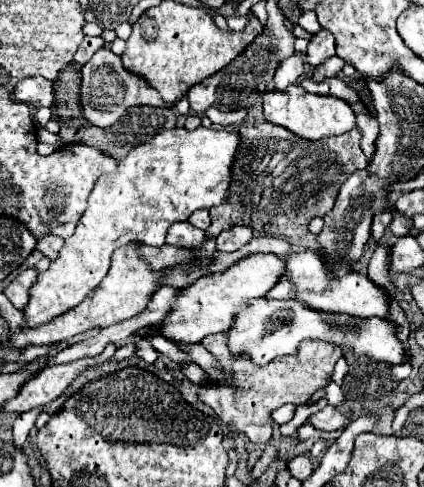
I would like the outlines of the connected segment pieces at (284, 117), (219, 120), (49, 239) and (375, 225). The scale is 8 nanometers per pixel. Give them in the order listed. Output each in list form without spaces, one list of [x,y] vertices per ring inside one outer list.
[[[292,84],[286,90],[272,90],[264,96],[264,118],[272,124],[284,126],[300,138],[320,140],[324,136],[340,136],[356,126],[356,116],[348,102],[342,102],[334,96],[318,96],[302,90],[300,84]]]
[[[210,107],[206,111],[206,116],[213,124],[218,124],[223,127],[240,124],[246,116],[248,116],[247,109],[234,110],[230,112],[220,112],[215,107]]]
[[[44,236],[36,248],[38,248],[38,252],[42,252],[42,256],[46,256],[48,260],[54,260],[54,258],[58,258],[62,244],[64,244],[64,240],[58,236]]]
[[[382,212],[382,214],[376,214],[376,216],[374,216],[374,220],[372,220],[372,230],[370,230],[374,242],[378,242],[378,240],[384,236],[386,228],[390,226],[390,222],[392,222],[392,214],[390,214],[390,212]]]

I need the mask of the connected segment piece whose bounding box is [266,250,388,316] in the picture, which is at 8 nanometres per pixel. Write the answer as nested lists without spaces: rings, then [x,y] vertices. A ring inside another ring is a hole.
[[[312,250],[292,252],[288,258],[284,258],[284,262],[286,262],[286,274],[282,274],[282,278],[278,278],[278,284],[270,290],[270,294],[266,294],[266,298],[278,298],[278,300],[292,298],[292,300],[304,302],[310,308],[322,310],[322,312],[344,312],[344,314],[354,314],[354,316],[388,314],[386,292],[382,288],[378,288],[376,284],[372,284],[368,276],[350,272],[340,278],[338,276],[330,278],[330,270],[324,264],[322,256]]]

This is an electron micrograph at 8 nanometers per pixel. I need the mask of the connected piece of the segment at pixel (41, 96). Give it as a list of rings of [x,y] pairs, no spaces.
[[[30,76],[18,82],[14,88],[14,96],[18,102],[40,108],[40,106],[52,106],[54,104],[54,94],[52,94],[52,82],[40,76]]]

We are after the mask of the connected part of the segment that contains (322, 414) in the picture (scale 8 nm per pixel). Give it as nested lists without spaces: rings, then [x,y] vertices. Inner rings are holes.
[[[326,406],[324,410],[312,414],[306,422],[312,424],[316,430],[338,432],[338,430],[342,430],[342,426],[348,422],[348,416],[342,416],[340,410],[334,408],[334,406]]]

